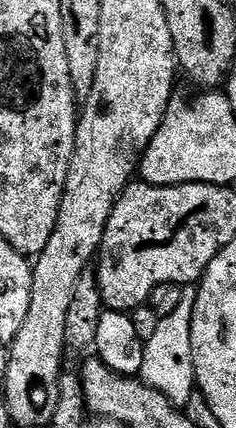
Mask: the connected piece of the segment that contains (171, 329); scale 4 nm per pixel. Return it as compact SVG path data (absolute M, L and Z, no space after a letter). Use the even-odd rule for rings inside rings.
M194 287L183 288L181 302L177 302L173 314L159 317L153 338L149 339L143 346L143 361L139 376L143 383L162 394L169 403L176 406L185 406L197 390L195 367L193 366L193 342L191 341L195 293Z

